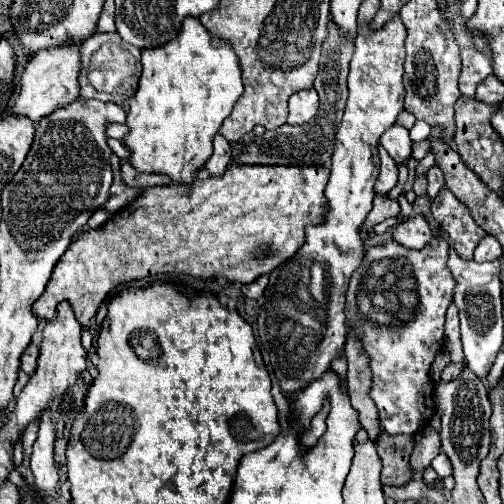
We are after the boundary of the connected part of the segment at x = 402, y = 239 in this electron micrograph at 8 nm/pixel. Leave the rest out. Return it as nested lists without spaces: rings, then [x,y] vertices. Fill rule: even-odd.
[[[425,216],[407,218],[393,230],[393,240],[407,248],[413,248],[413,250],[425,248],[431,238],[433,238],[433,232],[431,232],[431,226]]]

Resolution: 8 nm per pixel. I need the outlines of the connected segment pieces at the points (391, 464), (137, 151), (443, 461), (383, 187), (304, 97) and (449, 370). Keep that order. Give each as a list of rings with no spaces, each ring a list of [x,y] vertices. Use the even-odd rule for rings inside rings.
[[[381,430],[375,446],[383,460],[381,482],[391,486],[407,484],[413,476],[413,470],[409,466],[409,456],[415,446],[413,436],[387,436],[387,432]]]
[[[187,16],[179,36],[175,36],[171,44],[165,44],[163,48],[143,50],[141,64],[143,74],[139,78],[139,90],[131,98],[127,116],[127,126],[131,132],[123,138],[123,142],[131,148],[131,164],[139,172],[167,174],[175,184],[191,184],[193,174],[207,162],[213,152],[213,136],[219,132],[223,120],[231,114],[237,98],[243,94],[239,58],[235,56],[231,42],[211,36],[199,18]]]
[[[443,452],[431,462],[431,466],[435,468],[435,472],[439,474],[439,478],[445,478],[445,476],[451,476],[451,464],[449,464],[449,460],[447,460],[447,456],[443,456]]]
[[[379,146],[379,158],[381,158],[381,172],[377,176],[375,190],[377,194],[383,196],[397,184],[397,164],[395,160],[391,160],[391,156],[387,156],[387,150],[381,146]]]
[[[303,90],[289,98],[289,118],[287,124],[309,122],[319,112],[319,96],[315,90]]]
[[[451,362],[451,364],[447,364],[445,366],[445,370],[443,370],[443,374],[441,374],[441,380],[445,380],[445,382],[449,382],[451,378],[455,378],[455,376],[459,376],[459,372],[465,368],[467,364],[465,362]]]

